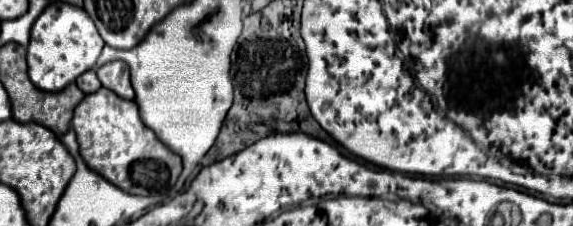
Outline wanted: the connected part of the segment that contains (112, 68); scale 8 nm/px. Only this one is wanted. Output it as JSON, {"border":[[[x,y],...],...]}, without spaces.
{"border":[[[120,60],[108,62],[102,68],[98,68],[96,74],[104,88],[110,88],[112,92],[116,92],[118,96],[122,96],[126,100],[134,100],[134,90],[130,86],[130,72],[124,62],[120,62]]]}

